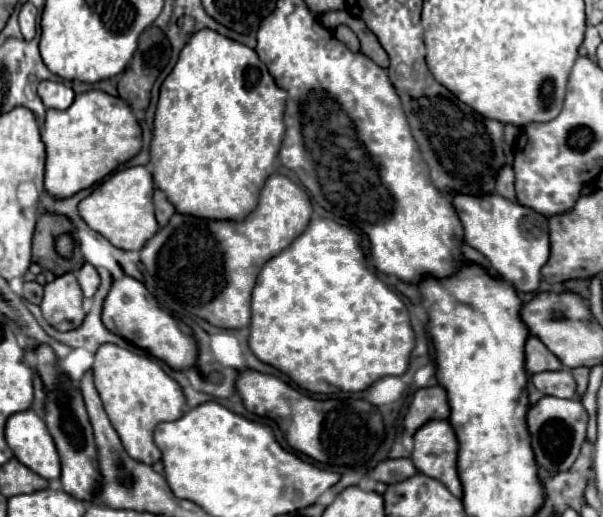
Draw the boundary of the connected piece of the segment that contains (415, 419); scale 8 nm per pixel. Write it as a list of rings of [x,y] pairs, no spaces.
[[[441,385],[417,389],[409,405],[409,411],[403,417],[403,429],[409,435],[415,435],[415,431],[423,427],[427,421],[447,419],[447,417],[449,417],[449,405],[445,389]]]

